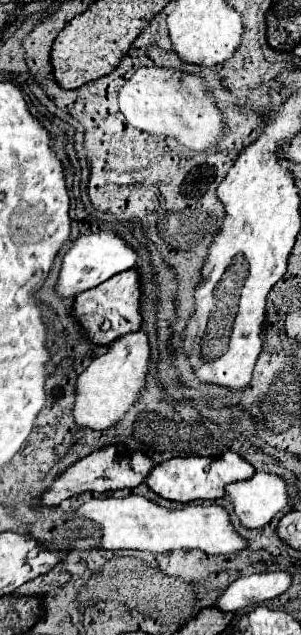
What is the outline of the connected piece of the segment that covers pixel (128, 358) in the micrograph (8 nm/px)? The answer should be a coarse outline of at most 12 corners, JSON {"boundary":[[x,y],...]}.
{"boundary":[[144,330],[114,340],[76,380],[76,428],[114,426],[142,394]]}

